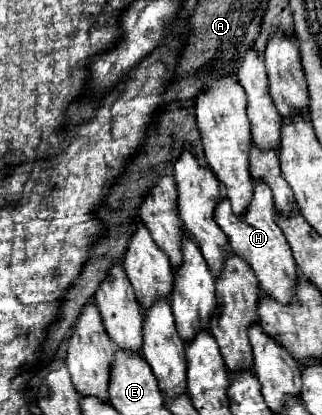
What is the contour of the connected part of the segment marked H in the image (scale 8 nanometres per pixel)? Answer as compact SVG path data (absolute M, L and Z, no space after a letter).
M262 181L254 183L254 199L250 203L250 209L244 213L244 217L238 217L232 213L228 199L220 199L214 215L216 215L216 223L228 235L232 251L238 257L242 257L252 267L252 271L256 273L256 277L260 281L260 289L282 305L290 303L294 293L296 293L298 273L296 273L296 263L294 263L290 245L286 241L286 235L282 233L282 229L276 223L270 187L266 187Z

